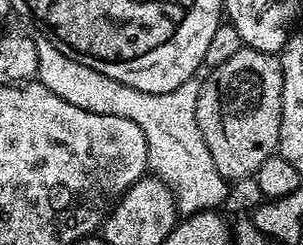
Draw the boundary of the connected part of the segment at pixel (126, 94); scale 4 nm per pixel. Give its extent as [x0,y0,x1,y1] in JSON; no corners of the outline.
[32,34,230,217]

